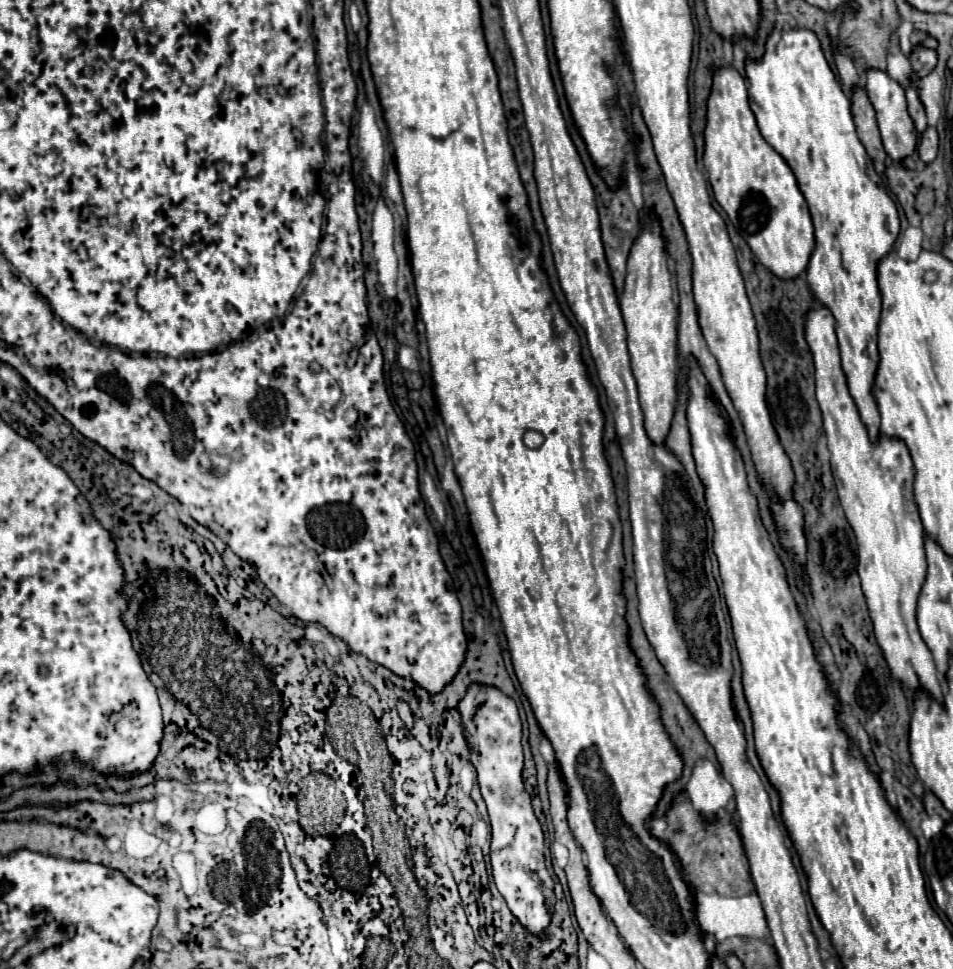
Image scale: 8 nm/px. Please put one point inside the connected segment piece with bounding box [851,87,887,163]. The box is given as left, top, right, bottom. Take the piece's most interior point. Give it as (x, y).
(863, 112)

